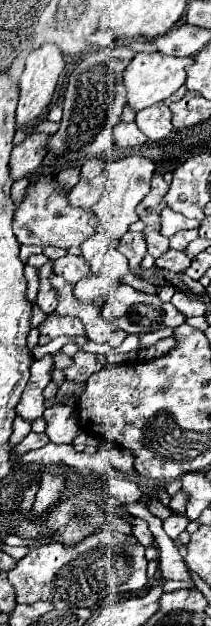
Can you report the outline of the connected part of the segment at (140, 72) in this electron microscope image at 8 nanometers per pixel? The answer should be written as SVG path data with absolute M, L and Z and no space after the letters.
M139 52L123 72L123 84L127 90L127 106L139 112L147 106L167 100L185 84L185 68L189 64L193 64L193 58L177 58L177 56L167 56L161 52L153 52L153 54Z

